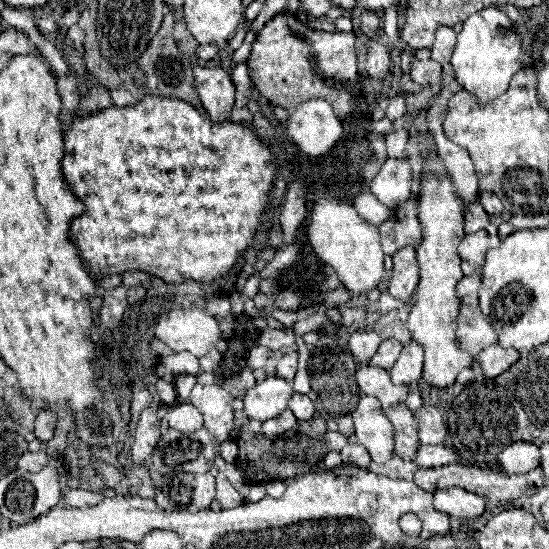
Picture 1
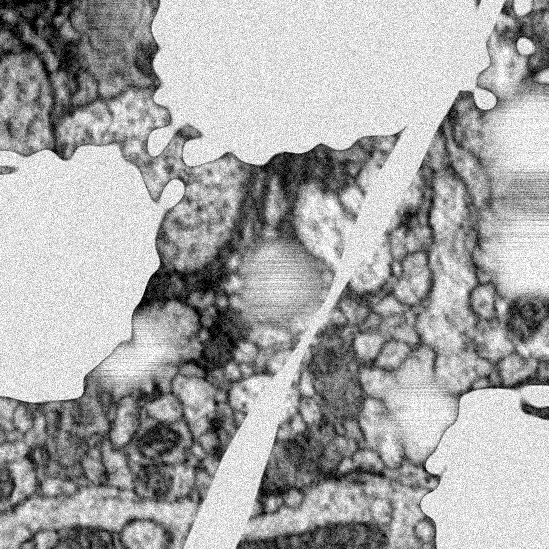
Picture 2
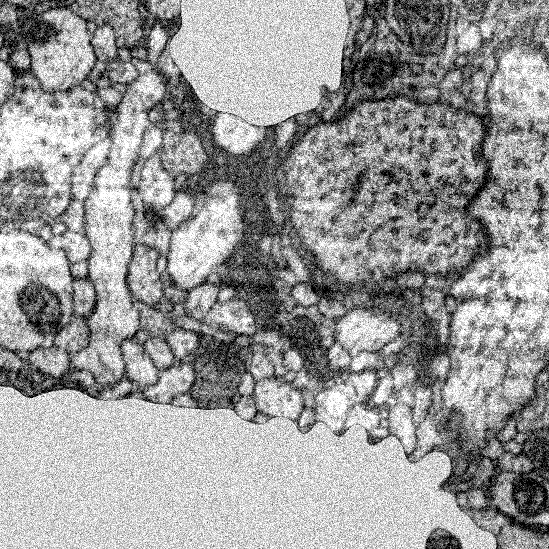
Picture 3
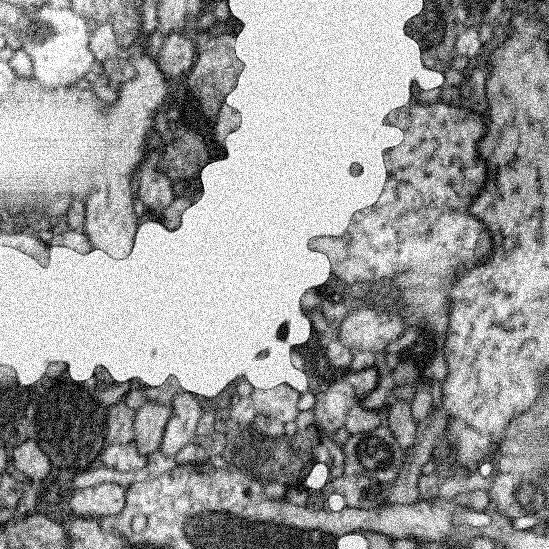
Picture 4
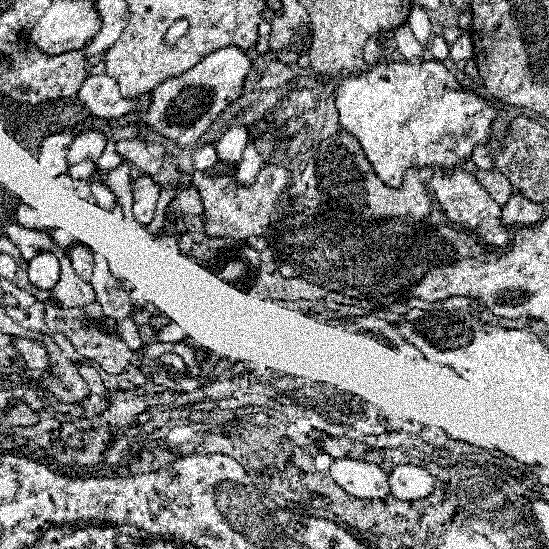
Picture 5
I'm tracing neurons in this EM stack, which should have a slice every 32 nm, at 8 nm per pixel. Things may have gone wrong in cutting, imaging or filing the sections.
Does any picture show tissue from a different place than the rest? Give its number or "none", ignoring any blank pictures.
5

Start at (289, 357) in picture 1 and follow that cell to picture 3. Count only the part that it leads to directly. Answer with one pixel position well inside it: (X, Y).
(259, 366)

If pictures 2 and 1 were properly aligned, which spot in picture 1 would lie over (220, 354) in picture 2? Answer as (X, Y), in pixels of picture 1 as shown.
(236, 362)

